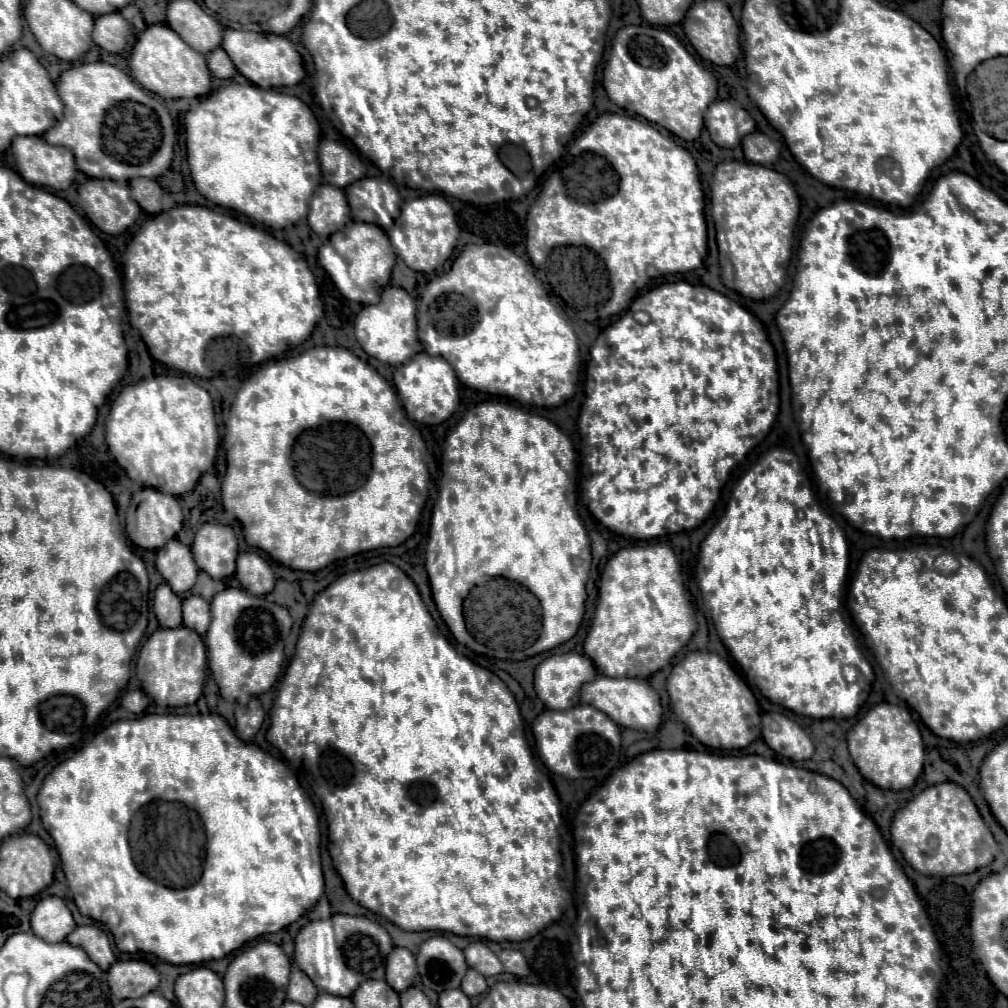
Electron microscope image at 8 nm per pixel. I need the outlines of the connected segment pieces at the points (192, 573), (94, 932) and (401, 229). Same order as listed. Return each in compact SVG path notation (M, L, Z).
M171 539L165 547L157 551L157 571L169 583L173 593L185 593L195 585L197 579L197 565L193 563L193 555L187 545L177 539Z
M89 925L89 927L77 927L67 941L75 947L81 947L89 959L93 959L93 963L97 963L103 971L107 971L113 963L115 963L115 955L109 943L109 937L105 935L103 929Z
M425 195L403 203L399 217L388 231L388 237L396 256L405 261L409 269L433 273L451 257L459 237L459 225L455 221L451 205L445 201L443 195Z

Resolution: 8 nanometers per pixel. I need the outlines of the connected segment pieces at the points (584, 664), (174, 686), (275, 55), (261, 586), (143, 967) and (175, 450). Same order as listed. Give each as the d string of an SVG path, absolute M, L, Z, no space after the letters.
M575 651L551 655L545 661L541 661L535 669L535 691L537 697L545 703L549 709L569 709L579 703L579 689L583 683L593 681L597 677L597 669L591 663L587 655L579 655Z
M187 627L157 629L141 647L137 659L137 677L141 687L157 705L193 705L201 697L207 679L205 643L195 631L189 631Z
M225 29L221 47L231 57L237 71L241 75L245 75L251 83L259 85L261 89L291 87L291 85L297 85L305 77L299 53L293 49L291 41L281 37L281 35L265 35L265 33L253 33L253 31Z
M241 553L237 557L237 579L251 595L267 595L275 587L275 575L269 563L257 553Z
M117 961L107 971L107 983L117 999L141 997L157 989L159 973L145 961Z
M153 375L151 379L141 379L133 385L125 385L111 403L111 411L105 423L105 439L109 451L133 481L169 495L185 495L193 491L199 477L209 467L213 467L220 446L209 393L192 378L173 375Z

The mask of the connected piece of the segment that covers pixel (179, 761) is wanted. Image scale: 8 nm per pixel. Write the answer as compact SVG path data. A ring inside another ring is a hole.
M209 713L209 731L205 731L205 723L201 723L201 715L143 715L141 719L116 721L97 733L93 741L89 741L71 759L57 765L45 777L43 787L37 795L37 801L41 807L43 827L49 831L49 835L55 841L55 847L59 851L63 871L65 871L75 905L79 907L81 915L103 923L113 933L115 945L123 953L137 953L137 951L153 953L161 961L173 963L173 965L193 965L193 963L203 963L203 961L211 961L211 959L223 959L225 955L239 949L247 941L253 941L253 939L267 935L267 933L277 933L277 931L285 929L287 925L295 923L307 909L311 909L319 901L319 897L325 891L321 857L319 857L318 816L311 799L307 797L300 783L297 783L297 777L291 773L291 769L283 761L271 757L255 743L253 745L243 743L233 733L233 729L227 725L227 721L217 713ZM151 799L159 799L159 833L161 833L161 837L165 837L165 853L159 853L159 875L155 875L157 883L151 881L138 870L133 861L128 841L131 817L141 809L141 805L149 803ZM191 847L197 847L197 851L201 851L202 876L201 871L189 871ZM159 883L169 883L169 887L173 887L173 883L177 883L177 887L185 888L169 889Z

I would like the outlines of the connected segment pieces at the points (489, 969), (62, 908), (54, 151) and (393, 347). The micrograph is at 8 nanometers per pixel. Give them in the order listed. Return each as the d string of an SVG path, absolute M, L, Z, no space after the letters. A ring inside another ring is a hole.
M481 941L471 943L465 951L465 961L471 969L479 971L483 977L491 977L491 975L499 975L503 971L503 965L499 961L499 957Z
M49 895L35 905L31 913L31 929L37 937L49 943L59 943L75 929L75 921L63 899Z
M17 137L11 143L17 171L29 185L63 191L75 177L73 153L65 147L53 147L43 137Z
M385 287L381 293L381 301L377 305L367 305L359 311L355 317L355 337L363 351L369 357L379 359L381 363L387 365L403 365L409 361L419 349L419 339L417 339L417 319L415 319L415 301L413 297L401 289L401 287Z

